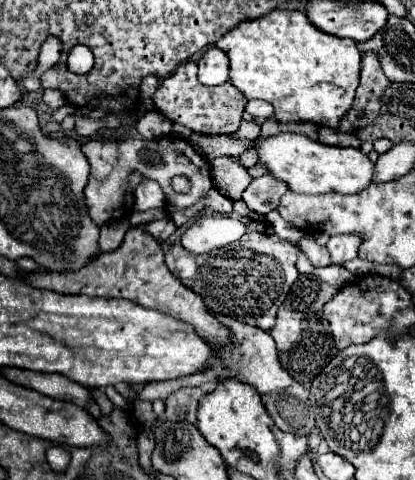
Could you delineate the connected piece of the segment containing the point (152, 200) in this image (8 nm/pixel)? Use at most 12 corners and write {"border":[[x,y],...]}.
{"border":[[142,179],[134,191],[134,207],[146,211],[164,207],[160,185]]}

